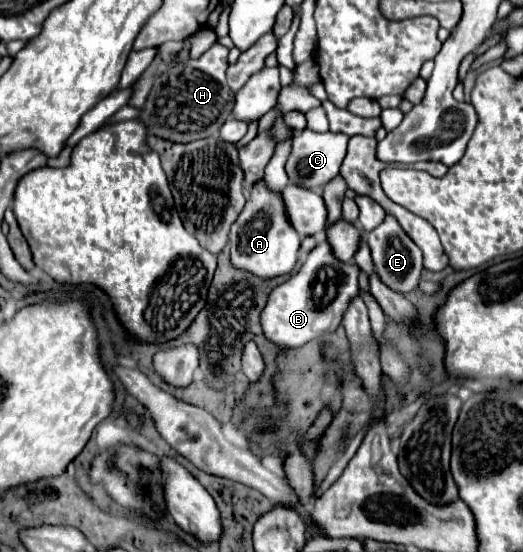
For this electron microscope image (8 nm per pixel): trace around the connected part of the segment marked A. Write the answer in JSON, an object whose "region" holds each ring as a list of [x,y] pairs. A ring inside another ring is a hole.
{"region":[[[259,180],[259,184],[255,184],[255,188],[249,190],[249,202],[231,226],[229,238],[233,266],[239,270],[247,270],[259,278],[275,278],[281,274],[289,274],[297,262],[297,250],[301,244],[301,238],[295,232],[295,228],[287,224],[279,192],[267,188],[265,180]]]}

